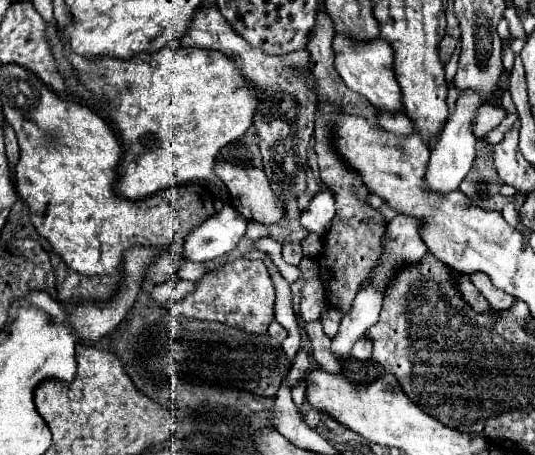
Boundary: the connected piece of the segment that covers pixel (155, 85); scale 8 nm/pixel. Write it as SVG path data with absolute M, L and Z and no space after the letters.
M67 47L65 53L77 69L79 81L95 95L107 97L111 101L111 119L117 125L121 145L125 149L119 167L117 191L127 199L143 199L161 189L167 189L169 185L175 185L175 181L181 185L193 179L207 179L219 185L217 177L213 177L213 159L225 145L245 135L261 107L257 89L249 87L249 79L243 75L237 63L221 51L209 51L201 47L183 47L173 51L165 47L153 55L139 53L133 61L101 57L91 63L85 63L85 59L73 55Z

